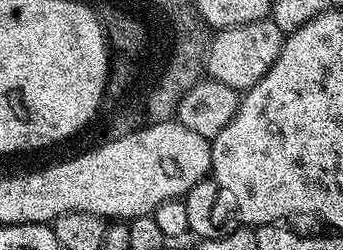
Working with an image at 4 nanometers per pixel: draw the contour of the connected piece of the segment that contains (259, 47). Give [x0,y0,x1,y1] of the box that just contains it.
[206,17,286,92]

